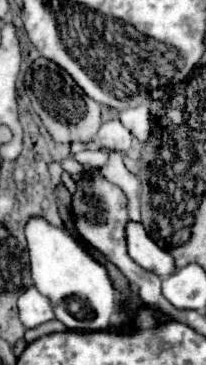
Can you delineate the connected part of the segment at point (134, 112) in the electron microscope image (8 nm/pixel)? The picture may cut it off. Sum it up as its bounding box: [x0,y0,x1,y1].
[119,104,151,142]

